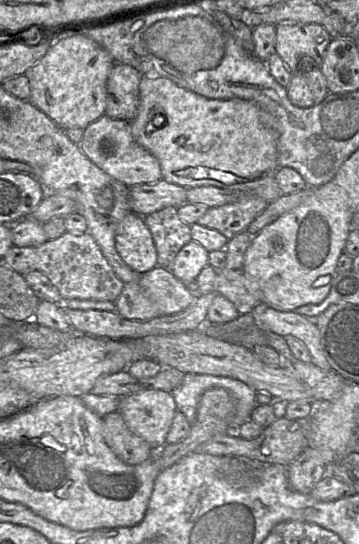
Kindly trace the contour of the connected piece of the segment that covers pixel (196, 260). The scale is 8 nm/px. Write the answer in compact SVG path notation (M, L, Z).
M191 240L178 252L169 270L183 283L196 280L202 269L209 264L209 252Z

